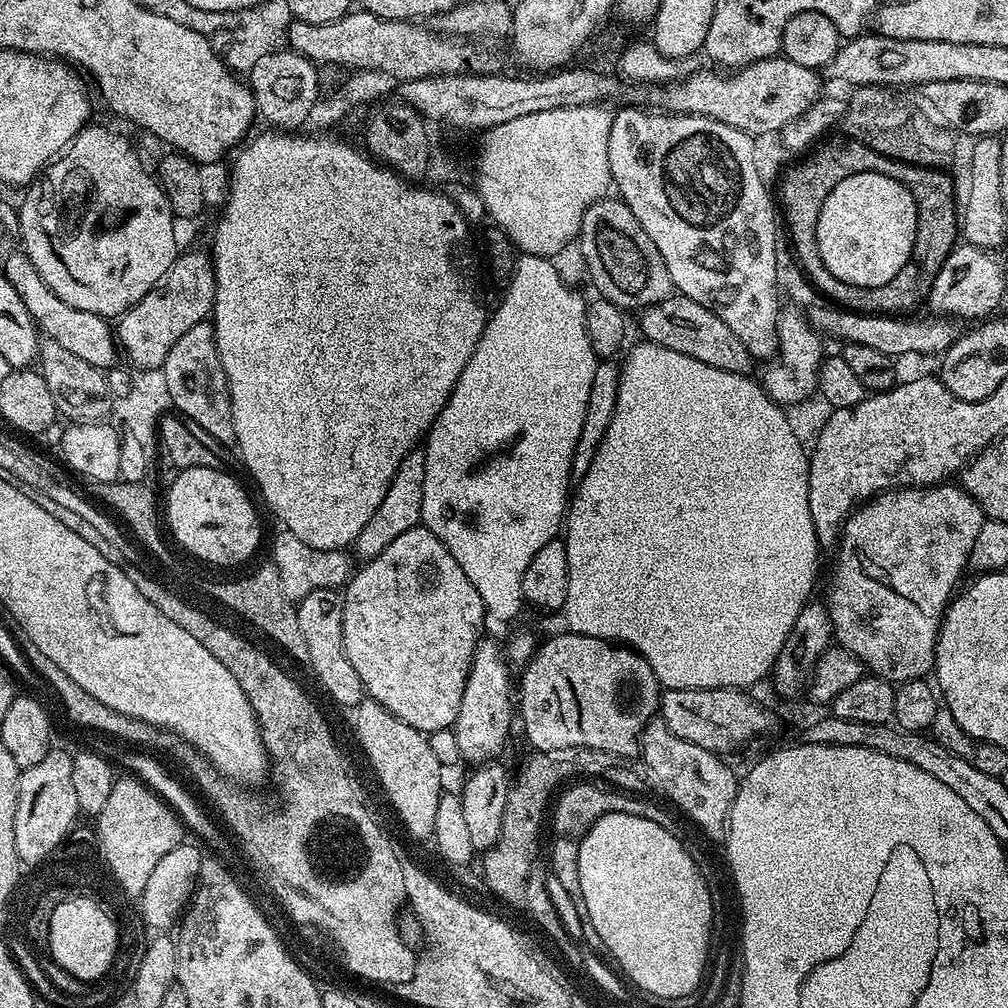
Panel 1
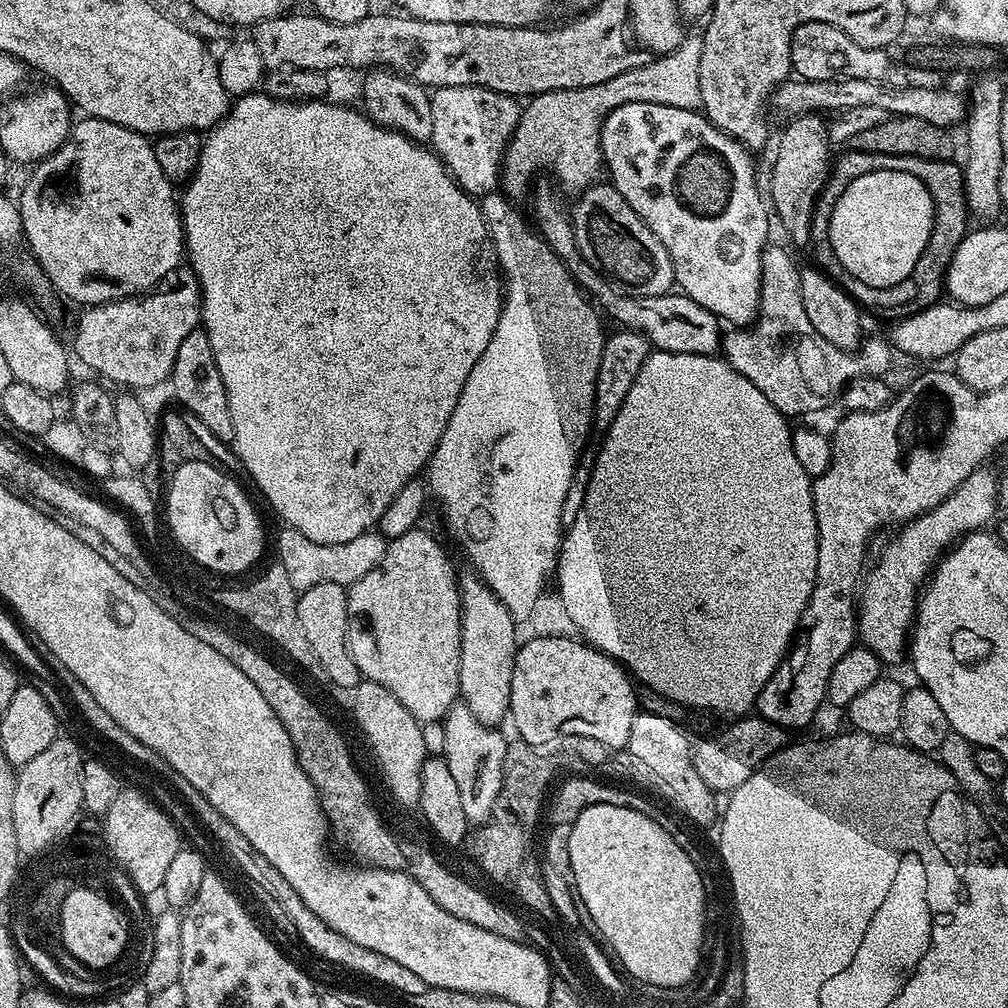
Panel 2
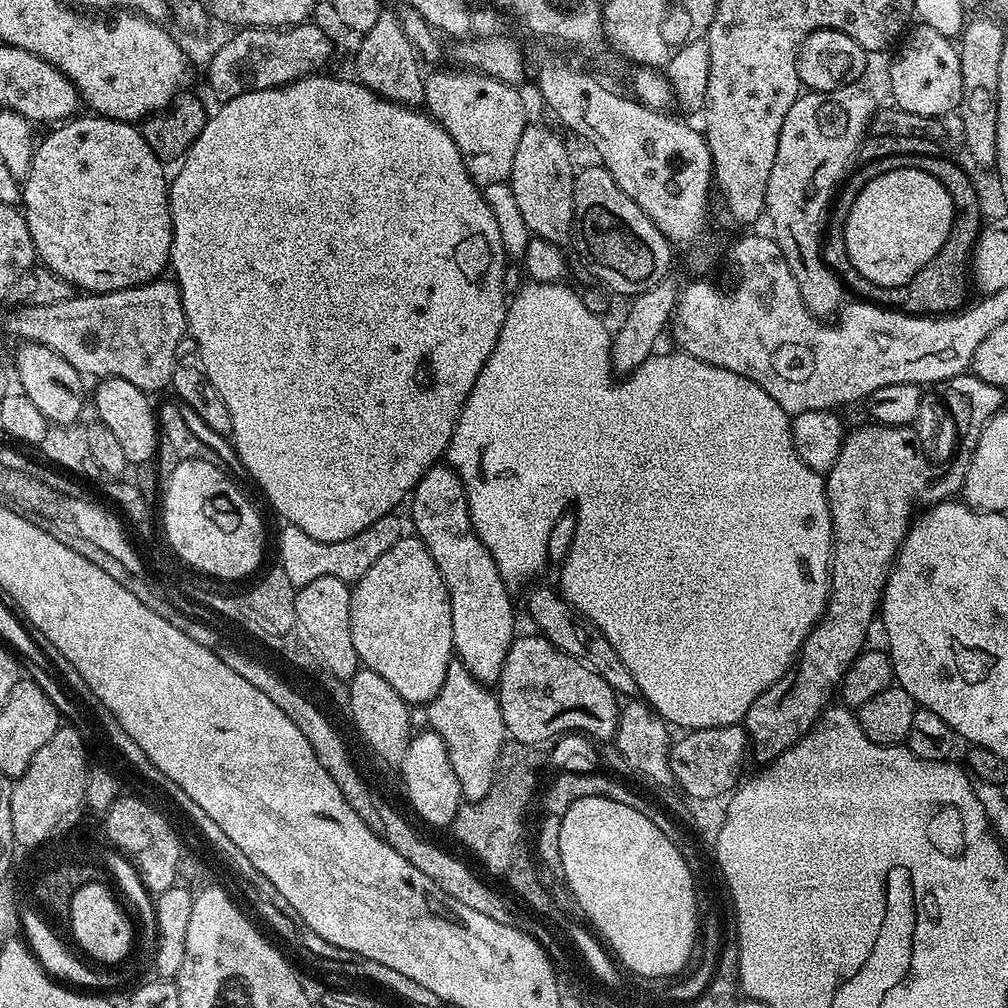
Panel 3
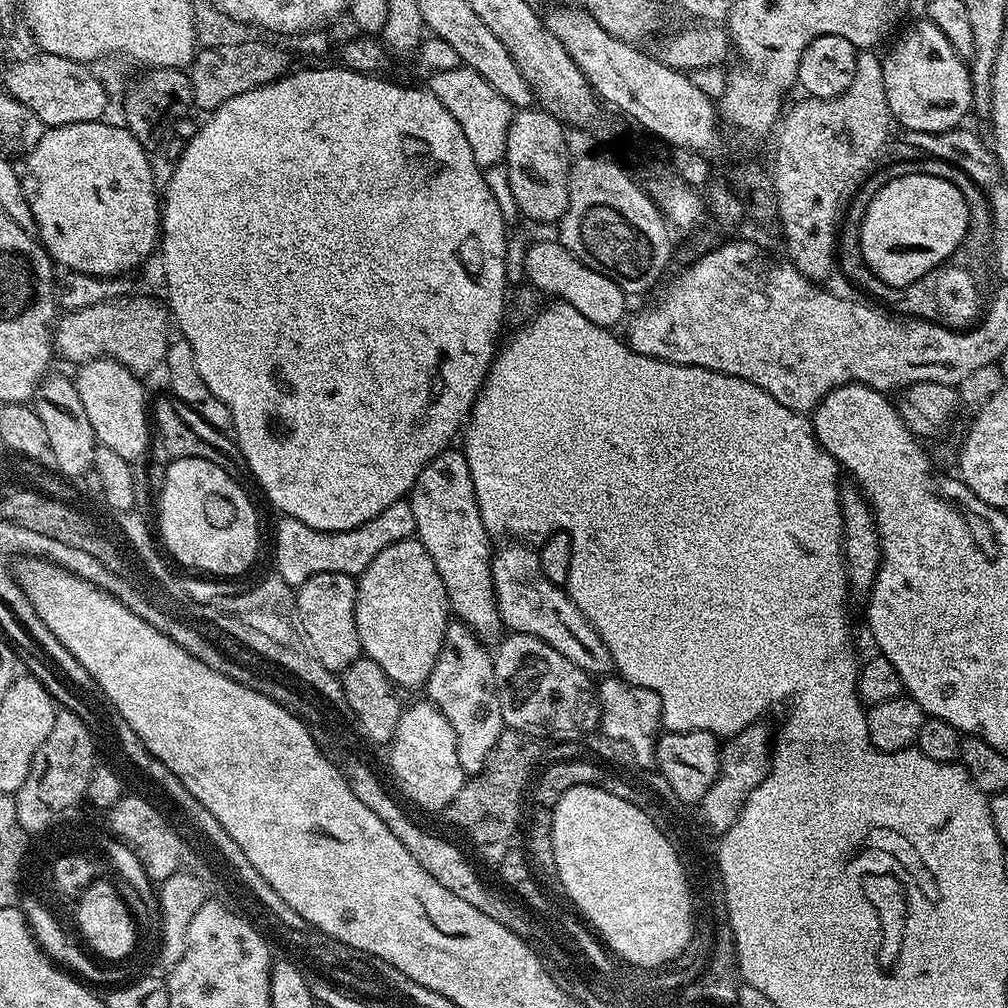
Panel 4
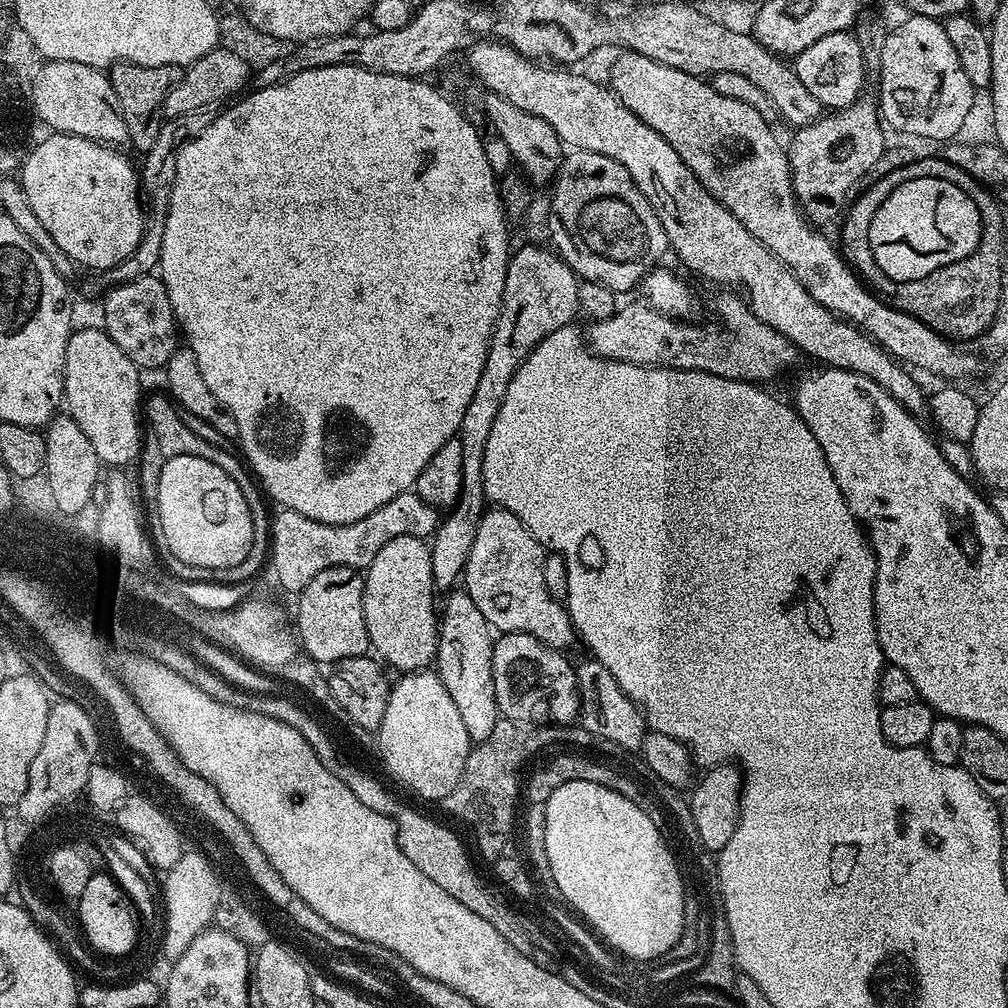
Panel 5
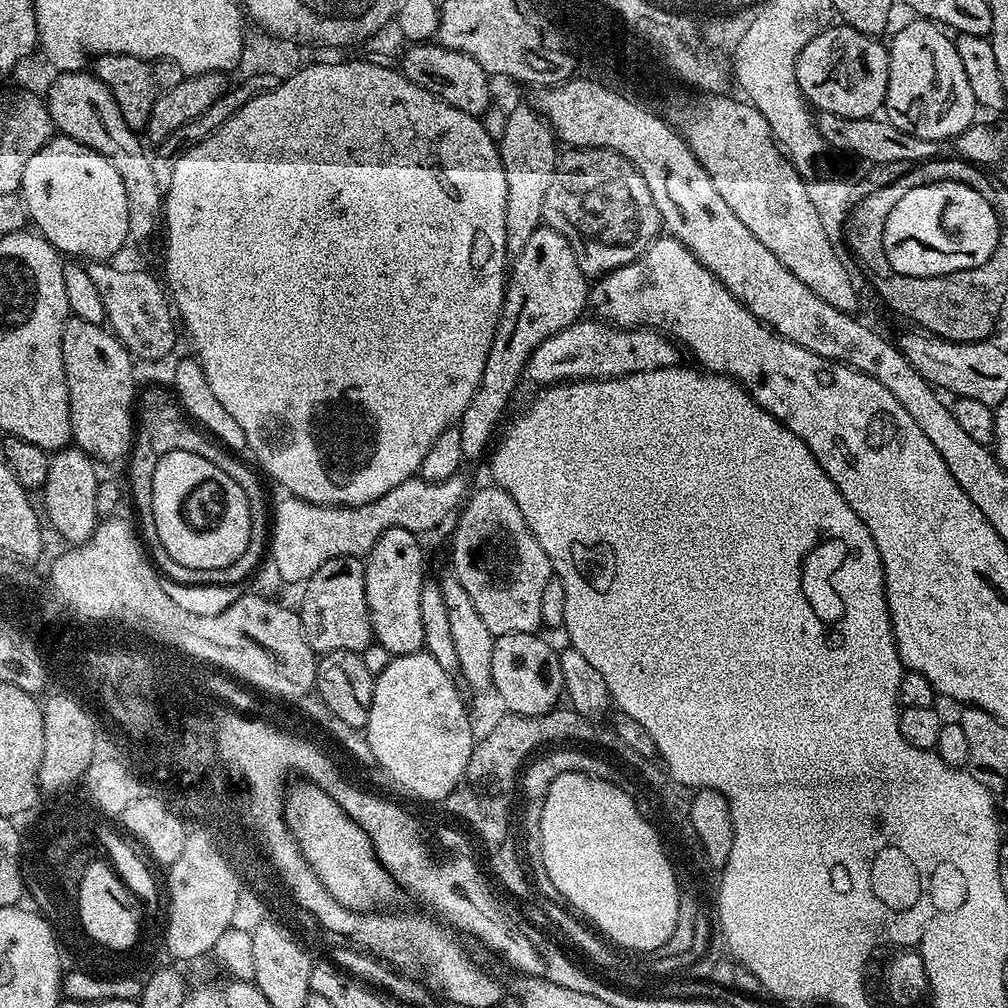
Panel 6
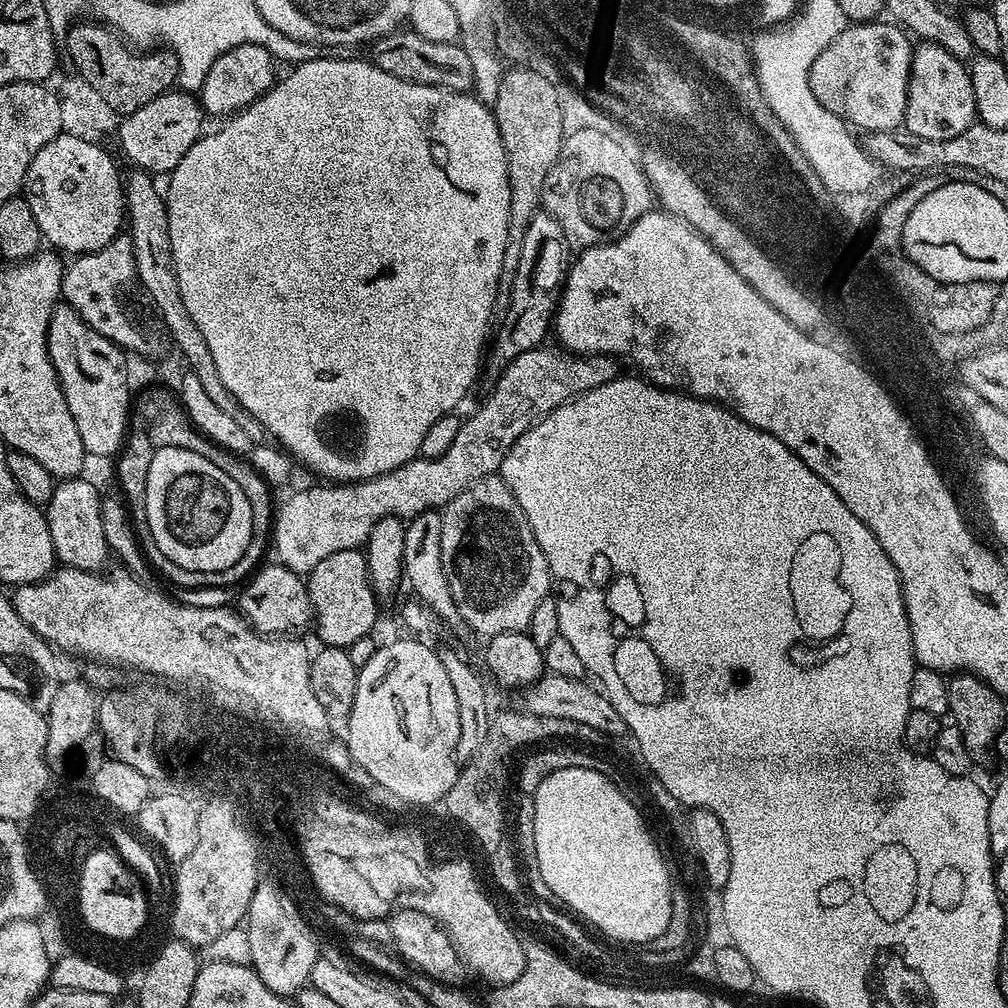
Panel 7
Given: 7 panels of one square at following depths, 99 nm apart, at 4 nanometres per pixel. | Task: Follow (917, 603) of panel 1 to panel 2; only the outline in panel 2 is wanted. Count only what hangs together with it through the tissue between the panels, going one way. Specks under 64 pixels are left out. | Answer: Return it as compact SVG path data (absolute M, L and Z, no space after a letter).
M981 466L954 490L941 504L934 506L929 512L921 516L915 516L906 524L901 524L895 529L896 537L881 550L875 557L875 564L884 564L884 570L880 574L866 574L858 589L858 611L856 613L856 627L859 639L863 647L871 652L885 665L896 664L900 659L905 659L910 648L910 633L916 618L916 606L918 593L923 589L931 571L936 567L941 556L953 547L957 542L964 539L969 532L984 530L989 527L992 519L997 519L998 497L1000 495L1000 481L997 473L991 472L988 466Z

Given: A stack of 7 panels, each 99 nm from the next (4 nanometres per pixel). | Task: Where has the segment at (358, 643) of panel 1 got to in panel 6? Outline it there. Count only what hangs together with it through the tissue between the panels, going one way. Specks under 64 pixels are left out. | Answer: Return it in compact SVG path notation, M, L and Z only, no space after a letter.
M391 528L374 542L364 560L364 581L366 582L366 602L370 610L372 635L375 643L386 648L392 656L405 656L411 652L419 652L424 648L422 632L422 613L418 606L418 598L422 598L422 586L426 579L424 573L424 548L420 545L421 537L410 530Z

